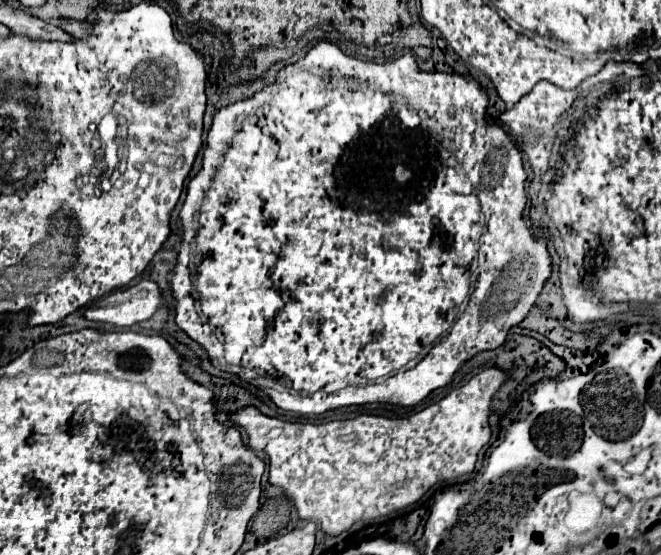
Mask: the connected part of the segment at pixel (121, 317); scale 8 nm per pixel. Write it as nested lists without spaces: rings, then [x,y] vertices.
[[[142,280],[138,284],[100,298],[90,308],[86,308],[82,316],[90,322],[128,328],[132,324],[148,320],[158,310],[160,300],[162,294],[158,286],[150,280]]]

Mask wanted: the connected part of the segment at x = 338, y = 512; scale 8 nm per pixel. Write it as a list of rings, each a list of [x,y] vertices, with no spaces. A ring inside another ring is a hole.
[[[484,368],[472,376],[462,388],[452,390],[440,402],[406,418],[382,418],[382,416],[358,416],[352,420],[336,420],[320,426],[282,422],[260,414],[248,406],[232,414],[232,420],[246,428],[250,448],[264,452],[270,458],[270,484],[284,488],[296,502],[296,510],[304,520],[320,522],[326,534],[340,534],[348,530],[356,520],[386,516],[394,510],[402,510],[420,500],[420,496],[442,480],[450,480],[462,474],[470,474],[476,466],[480,448],[490,440],[490,400],[506,380],[506,374],[498,368]]]

